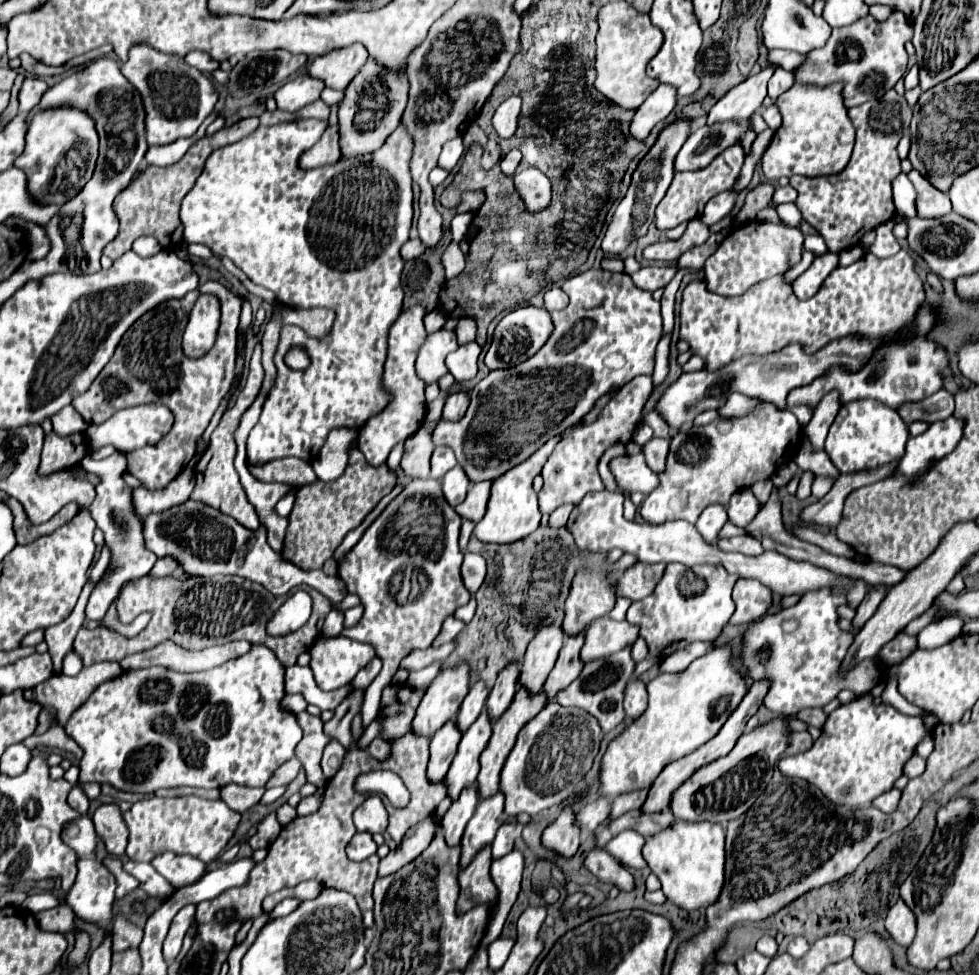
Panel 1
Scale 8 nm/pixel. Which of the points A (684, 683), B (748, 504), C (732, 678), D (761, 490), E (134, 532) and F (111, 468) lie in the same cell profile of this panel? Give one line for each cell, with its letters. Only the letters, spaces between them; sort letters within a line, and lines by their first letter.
A C
B
D
E F

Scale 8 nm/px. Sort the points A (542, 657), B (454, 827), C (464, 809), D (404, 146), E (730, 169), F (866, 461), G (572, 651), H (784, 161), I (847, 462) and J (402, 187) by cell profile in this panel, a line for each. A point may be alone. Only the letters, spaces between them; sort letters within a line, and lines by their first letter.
A
B C
D J
E
F I
G
H

